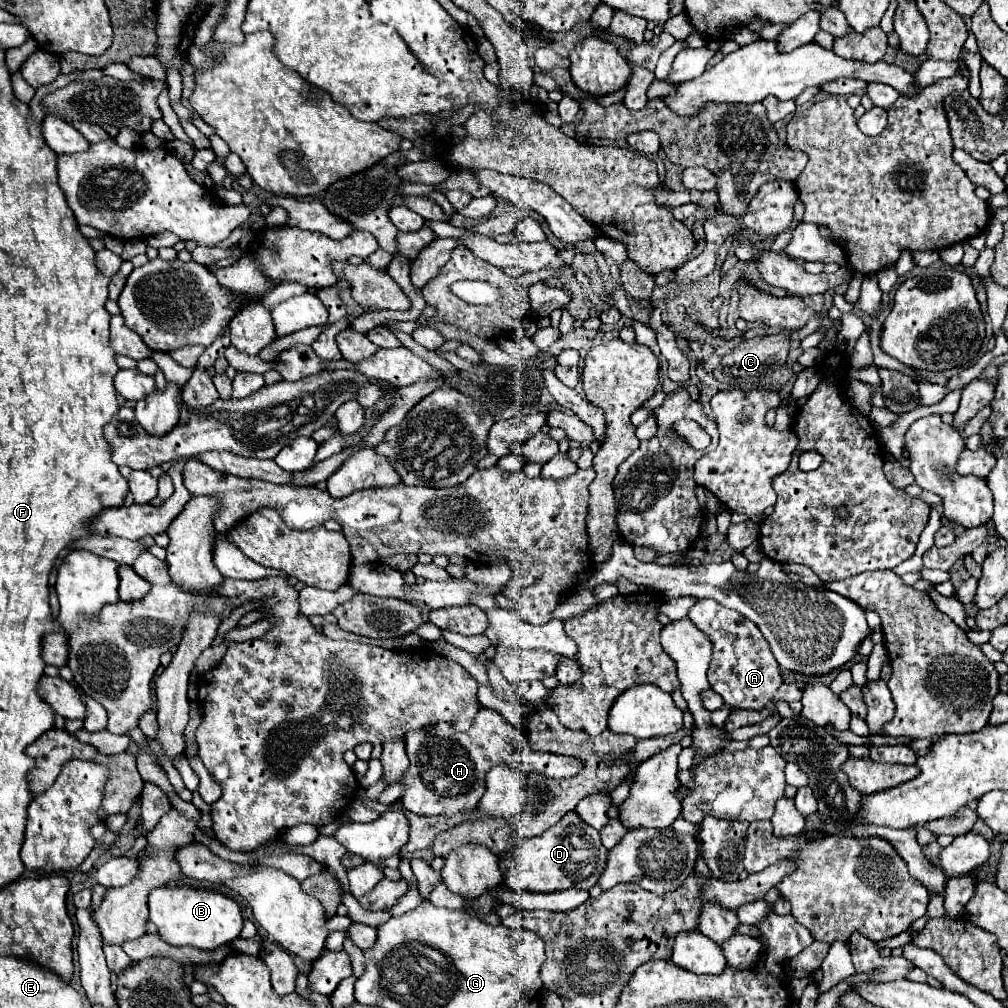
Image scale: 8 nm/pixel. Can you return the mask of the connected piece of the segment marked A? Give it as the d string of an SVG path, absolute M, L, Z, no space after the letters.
M712 599L696 601L696 605L690 607L688 617L704 635L708 635L712 643L712 663L708 669L710 687L734 709L766 707L782 685L782 677L778 673L776 659L770 653L768 641L764 641L760 629L756 629L756 625L740 613L726 609Z

